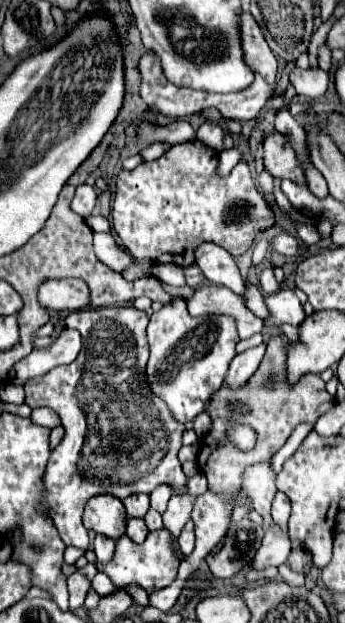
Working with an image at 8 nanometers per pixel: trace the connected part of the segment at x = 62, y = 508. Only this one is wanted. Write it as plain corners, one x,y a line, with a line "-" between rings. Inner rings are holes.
134,307
72,311
66,317
66,327
74,327
82,335
78,359
72,365
56,367
44,377
26,381
24,403
30,409
50,407
62,419
64,439
50,453
42,479
42,507
66,545
88,549
90,541
82,525
82,509
90,497
108,493
126,499
134,493
148,493
160,483
168,483
174,489
186,487
188,479
176,457
182,447
184,425
178,423
168,413
166,403
154,397
146,387
148,315
144,311
-
92,391
104,391
108,399
92,399
-
150,397
154,397
158,405
154,405
-
100,401
104,401
104,405
100,405
-
158,461
160,465
154,469

